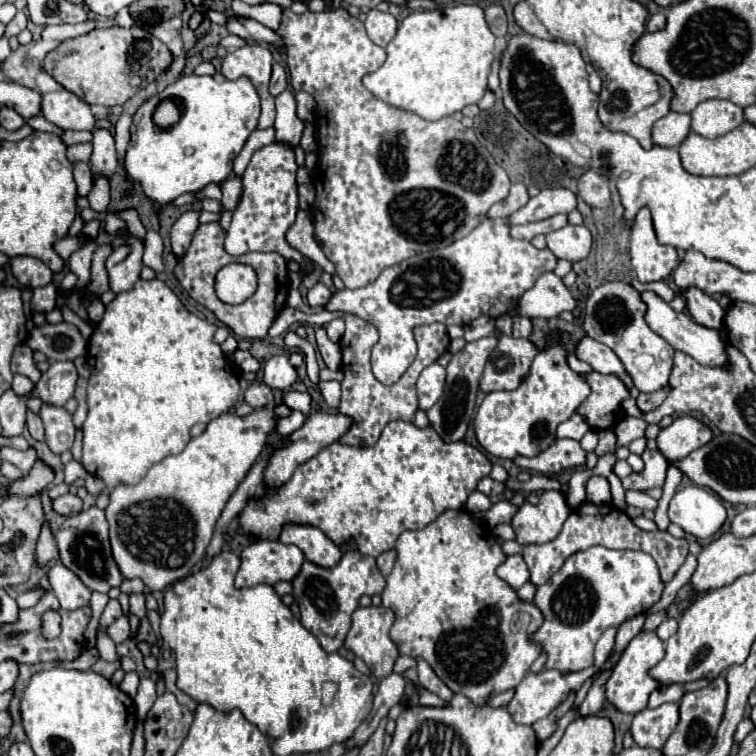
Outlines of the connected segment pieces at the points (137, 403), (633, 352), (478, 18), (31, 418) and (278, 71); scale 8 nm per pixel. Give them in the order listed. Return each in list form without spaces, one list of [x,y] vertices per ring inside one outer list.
[[[139,279],[139,283],[135,283],[133,291],[125,291],[125,293],[117,293],[115,299],[107,305],[105,317],[103,321],[95,327],[95,333],[89,341],[89,351],[87,351],[87,361],[91,365],[91,377],[89,377],[89,385],[87,385],[87,423],[83,423],[83,459],[81,465],[85,467],[87,473],[97,475],[105,481],[107,489],[115,489],[117,485],[135,485],[139,483],[145,473],[149,471],[151,465],[155,465],[157,461],[161,461],[167,455],[177,455],[185,449],[185,445],[189,443],[191,435],[191,427],[195,423],[209,423],[215,417],[219,417],[221,413],[227,413],[235,403],[237,397],[240,396],[239,377],[235,375],[229,359],[225,357],[225,353],[221,351],[221,347],[213,341],[213,335],[217,331],[215,323],[209,323],[205,319],[199,319],[197,315],[189,313],[181,301],[177,299],[177,295],[159,279],[151,279],[151,281],[143,281]]]
[[[615,281],[597,287],[585,303],[583,329],[591,339],[605,343],[617,353],[639,391],[653,393],[667,385],[675,349],[645,323],[643,301],[639,299],[639,291],[635,291],[629,283]]]
[[[475,3],[443,5],[433,11],[409,13],[393,41],[385,47],[385,63],[363,77],[363,85],[375,99],[423,119],[437,121],[479,103],[487,91],[487,77],[493,63],[495,35],[485,23],[483,9]]]
[[[27,411],[27,429],[29,429],[29,433],[31,433],[31,437],[35,441],[45,441],[45,437],[43,437],[43,423],[41,423],[39,415],[35,415],[31,411]]]
[[[273,63],[273,75],[269,83],[271,95],[279,95],[283,89],[287,89],[287,71],[281,63]]]

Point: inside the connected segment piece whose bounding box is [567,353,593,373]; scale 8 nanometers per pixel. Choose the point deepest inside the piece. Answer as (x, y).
(576, 364)

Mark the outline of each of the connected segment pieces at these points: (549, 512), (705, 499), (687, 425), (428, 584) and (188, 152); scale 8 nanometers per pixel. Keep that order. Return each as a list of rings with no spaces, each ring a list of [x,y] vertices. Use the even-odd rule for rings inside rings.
[[[543,491],[537,505],[523,503],[511,525],[517,533],[517,541],[525,543],[547,543],[555,539],[569,515],[567,501],[561,491]]]
[[[687,485],[675,491],[669,503],[669,519],[671,523],[683,527],[685,533],[697,539],[707,539],[719,531],[727,513],[713,491]]]
[[[677,417],[673,425],[659,431],[657,447],[669,461],[685,459],[691,451],[703,447],[713,437],[711,429],[695,417]]]
[[[449,509],[445,511],[443,515],[439,515],[433,523],[429,523],[425,529],[419,529],[419,531],[403,531],[395,543],[395,551],[397,551],[397,559],[395,559],[395,565],[393,565],[393,571],[387,575],[387,587],[385,591],[381,593],[381,599],[383,599],[383,607],[389,607],[393,609],[395,613],[395,623],[391,627],[391,641],[397,645],[399,649],[399,655],[409,655],[413,659],[421,657],[425,659],[431,669],[437,673],[437,677],[453,691],[453,693],[463,693],[467,699],[471,699],[477,707],[483,707],[489,703],[489,699],[497,693],[503,693],[507,689],[513,689],[521,683],[521,679],[527,675],[531,663],[541,655],[541,647],[537,643],[531,641],[531,635],[541,627],[543,623],[543,615],[541,611],[533,605],[533,603],[525,603],[525,601],[519,601],[517,593],[507,587],[507,583],[503,583],[497,575],[495,575],[495,569],[503,563],[503,551],[501,551],[501,545],[499,541],[485,529],[481,527],[483,523],[475,521],[471,517],[469,511],[465,509]]]
[[[193,73],[181,75],[173,85],[169,85],[167,89],[163,89],[161,93],[151,97],[149,101],[145,101],[143,107],[139,109],[139,113],[141,113],[141,119],[135,127],[137,139],[131,139],[127,153],[125,153],[125,175],[127,175],[127,179],[131,183],[137,183],[141,187],[141,191],[151,201],[155,201],[157,205],[167,205],[183,193],[201,191],[209,183],[217,183],[217,185],[221,185],[223,192],[221,198],[222,212],[224,212],[225,202],[227,202],[227,211],[233,211],[242,195],[241,177],[229,178],[229,175],[233,173],[233,159],[239,155],[239,151],[245,145],[249,133],[255,131],[257,119],[259,119],[259,95],[257,95],[255,87],[251,85],[251,81],[247,77],[241,77],[237,81],[227,81],[227,79],[215,81],[209,75],[205,75],[205,77],[199,77],[199,75],[193,75]],[[163,99],[173,99],[177,103],[177,107],[181,109],[181,121],[177,125],[169,127],[169,129],[157,127],[151,119],[155,107]]]

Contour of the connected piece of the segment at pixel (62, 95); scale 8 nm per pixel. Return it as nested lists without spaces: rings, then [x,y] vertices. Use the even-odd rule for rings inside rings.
[[[67,89],[45,93],[41,101],[41,113],[47,121],[61,129],[85,129],[91,131],[95,117],[89,105]]]

